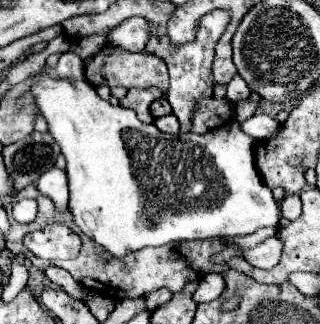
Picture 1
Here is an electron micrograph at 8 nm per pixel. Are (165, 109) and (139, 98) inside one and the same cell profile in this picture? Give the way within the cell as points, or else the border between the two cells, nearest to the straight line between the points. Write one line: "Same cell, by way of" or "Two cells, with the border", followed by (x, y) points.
Two cells, with the border (155, 120), (154, 117), (152, 117), (152, 114), (150, 113), (150, 105), (154, 101), (156, 101), (156, 99), (159, 99), (164, 95)

